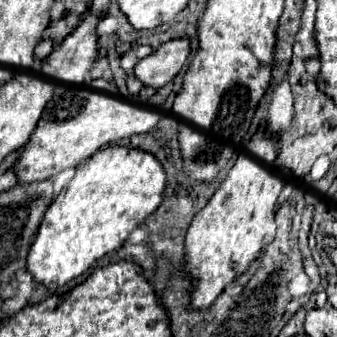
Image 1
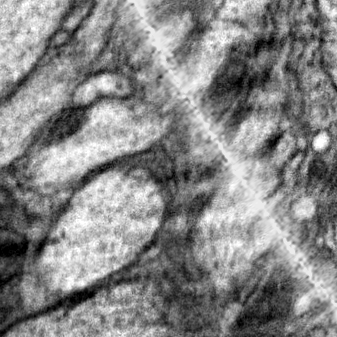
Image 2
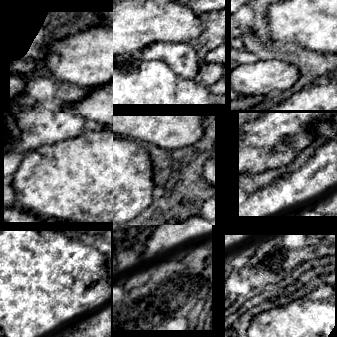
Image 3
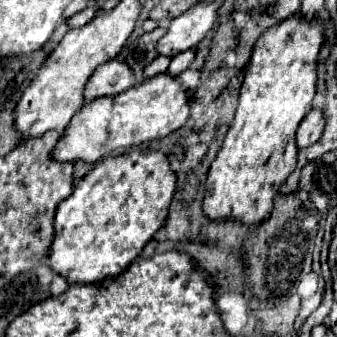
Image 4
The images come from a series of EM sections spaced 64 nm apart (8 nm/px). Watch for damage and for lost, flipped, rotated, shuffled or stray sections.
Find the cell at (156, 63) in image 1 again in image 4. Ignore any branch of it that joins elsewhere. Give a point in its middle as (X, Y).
(185, 32)

